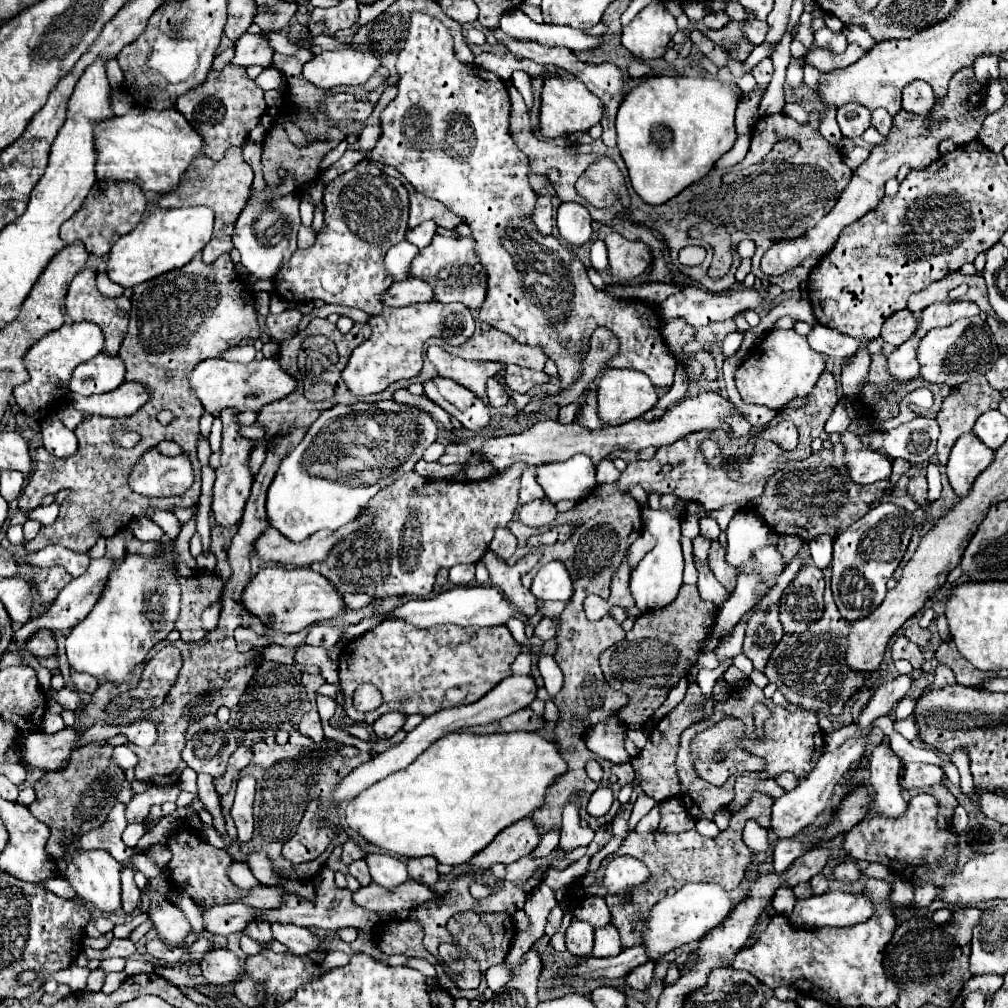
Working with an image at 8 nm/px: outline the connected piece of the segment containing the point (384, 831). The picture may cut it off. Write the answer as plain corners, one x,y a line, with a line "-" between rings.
516,730
516,732
510,732
510,734
452,732
452,734
446,734
446,736
442,736
440,740
436,740
436,742
434,742
426,752
422,752
408,768
398,770
398,772
386,776
384,780
376,782
374,786
370,786
370,788
366,788
362,794
358,794
358,798
350,800
348,806
346,806
346,824
350,826
352,832
356,832
358,836
364,836
368,842
376,844
378,848
382,848
382,850
386,850
386,852
398,854
398,856
406,856
406,858
414,858
414,856
434,856
440,864
458,866
458,864
466,864
474,854
478,854
482,848
486,848
486,846
496,838
496,834
498,834
502,828
508,828
510,824
514,824
514,822
518,822
518,820
522,820
522,818
528,818
534,810
542,808
546,790
550,788
550,784
556,782
558,776
566,774
566,770
568,770
568,766
566,766
566,762
560,758
558,744
546,740
544,736
540,736
540,734
536,734
536,732
526,732
526,730

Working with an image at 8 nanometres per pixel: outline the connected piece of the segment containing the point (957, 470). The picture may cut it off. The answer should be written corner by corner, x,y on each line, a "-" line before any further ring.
972,432
958,438
950,452
950,460
946,464
946,474
956,496
964,498
970,492
974,478
978,478
978,474
986,470
992,460
994,460
994,450
990,450

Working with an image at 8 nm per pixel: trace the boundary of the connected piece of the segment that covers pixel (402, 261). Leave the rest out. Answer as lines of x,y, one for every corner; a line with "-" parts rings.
406,240
394,244
386,252
386,270
394,280
406,280
408,278
408,268
412,260
416,258
418,248

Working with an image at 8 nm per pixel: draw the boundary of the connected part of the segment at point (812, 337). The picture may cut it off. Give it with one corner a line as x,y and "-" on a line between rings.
814,324
812,332
808,334
808,344
824,356
832,356
832,358
846,358
852,356
854,350
858,350
858,346
862,344
860,340
854,340
850,336
844,336
836,330
830,330
828,326
822,324

